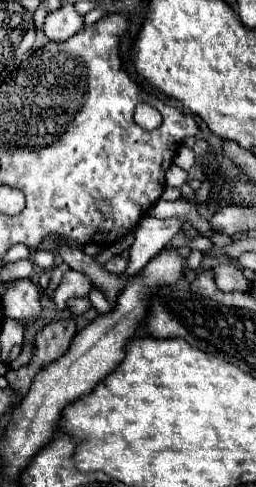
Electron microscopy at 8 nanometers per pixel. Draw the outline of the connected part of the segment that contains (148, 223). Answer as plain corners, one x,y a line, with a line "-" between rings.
151,215
143,217
135,229
135,241
129,249
129,267
127,275
139,273
151,257
167,247
171,237
181,229
185,221
181,219
155,219

